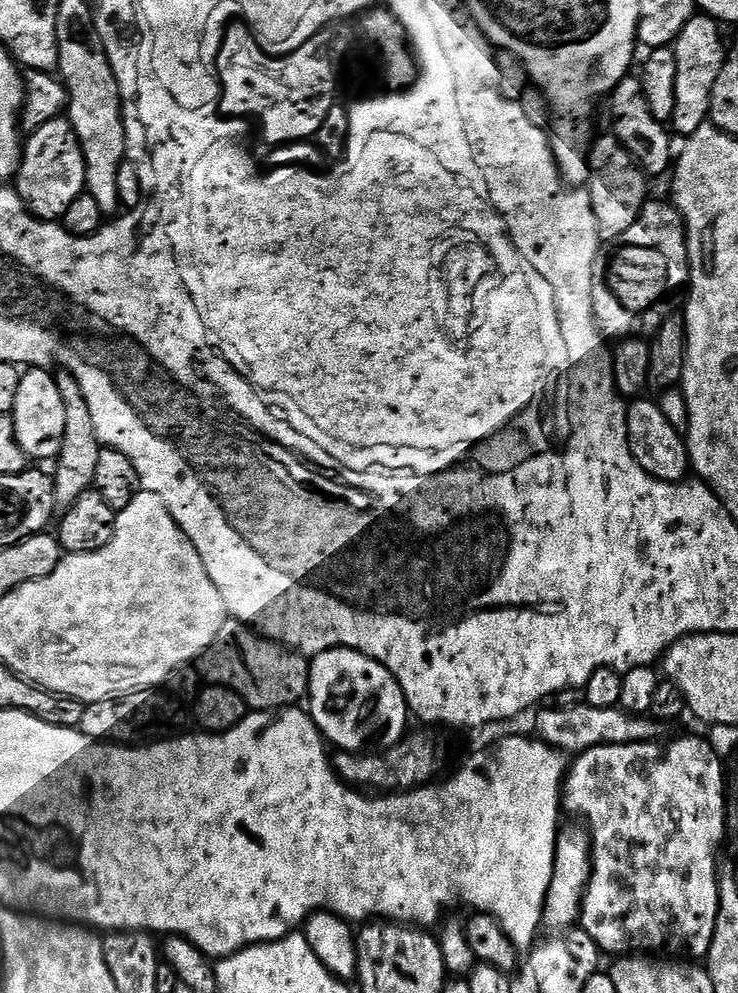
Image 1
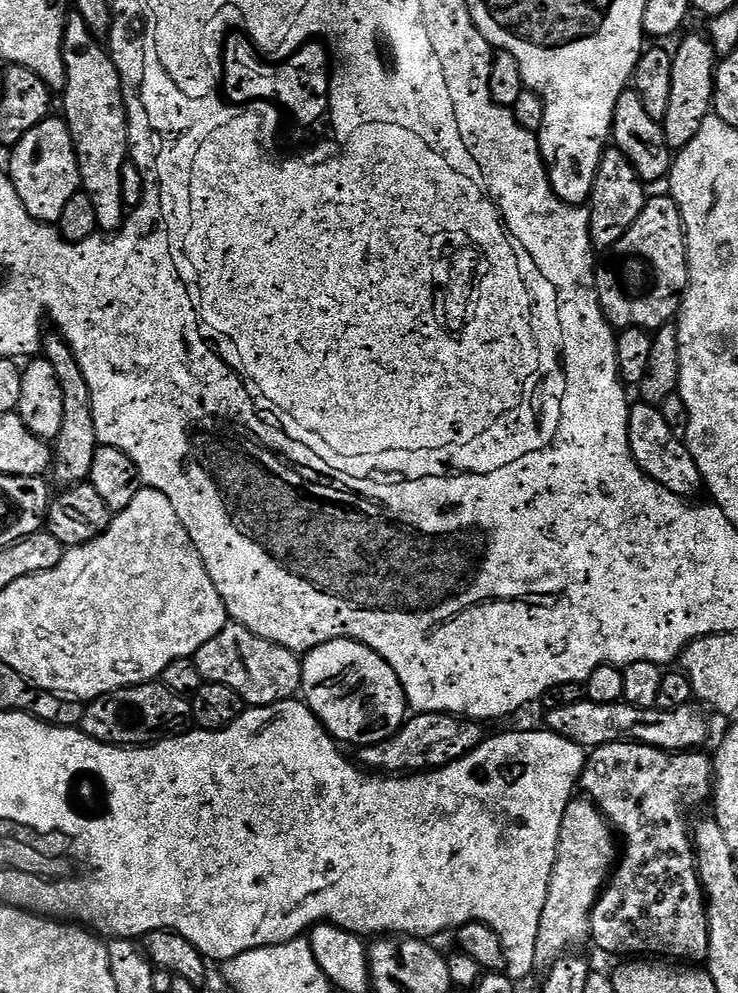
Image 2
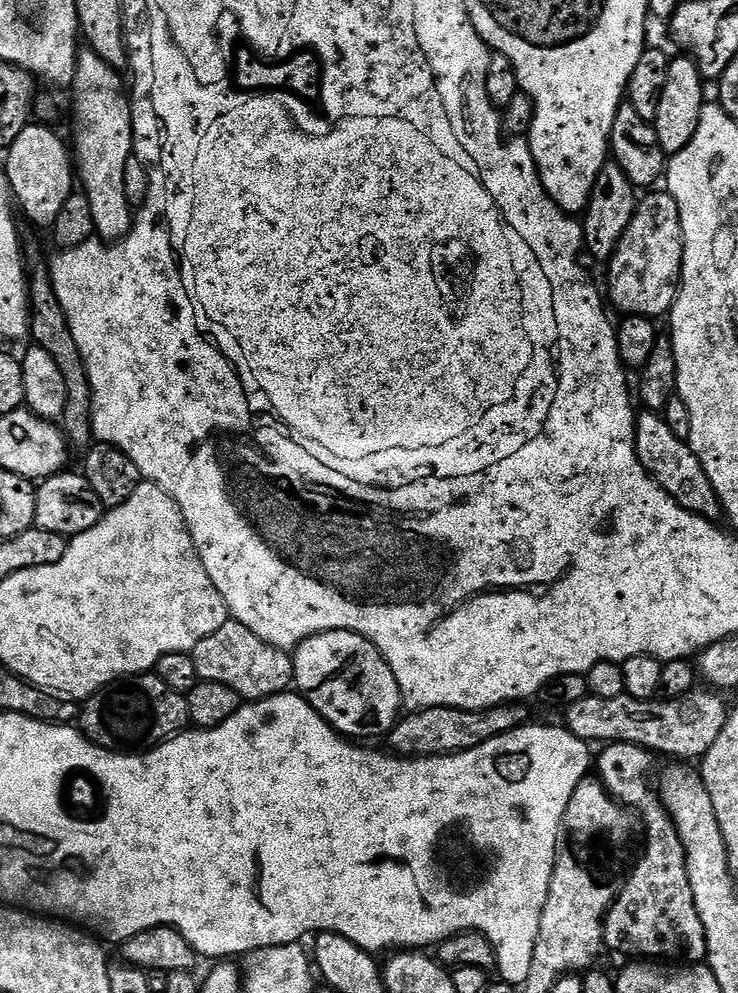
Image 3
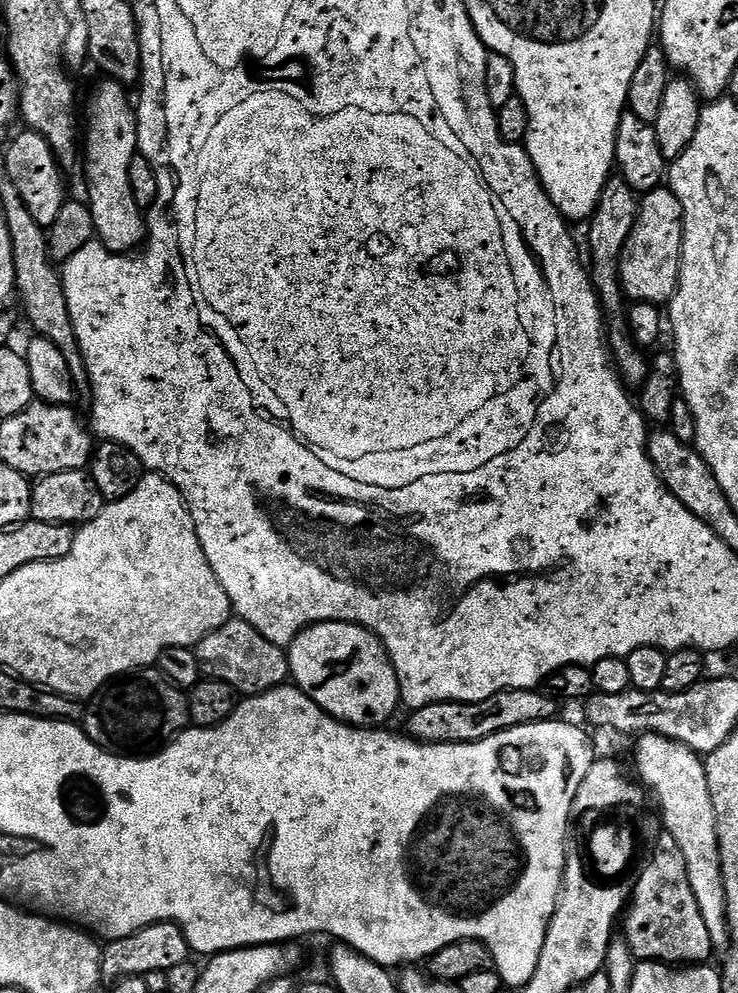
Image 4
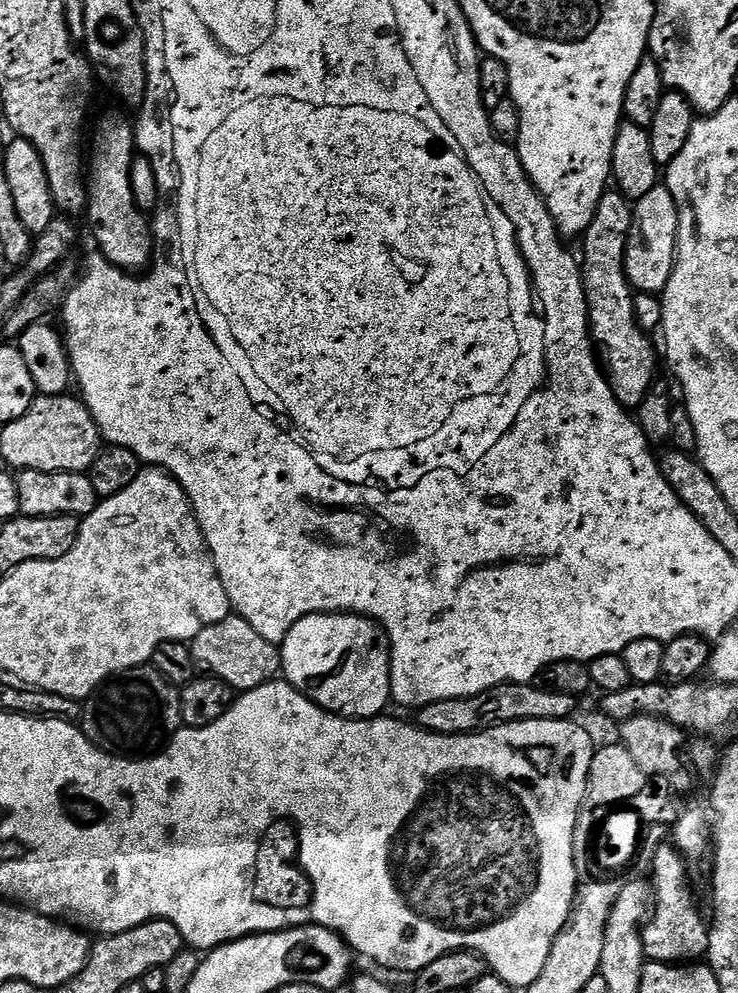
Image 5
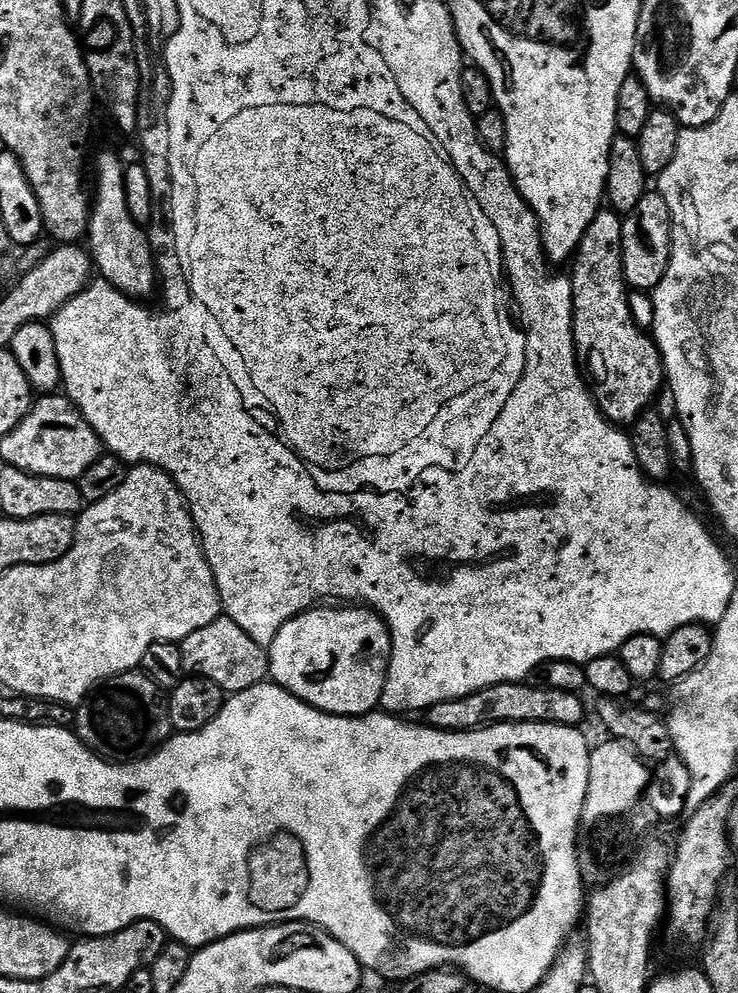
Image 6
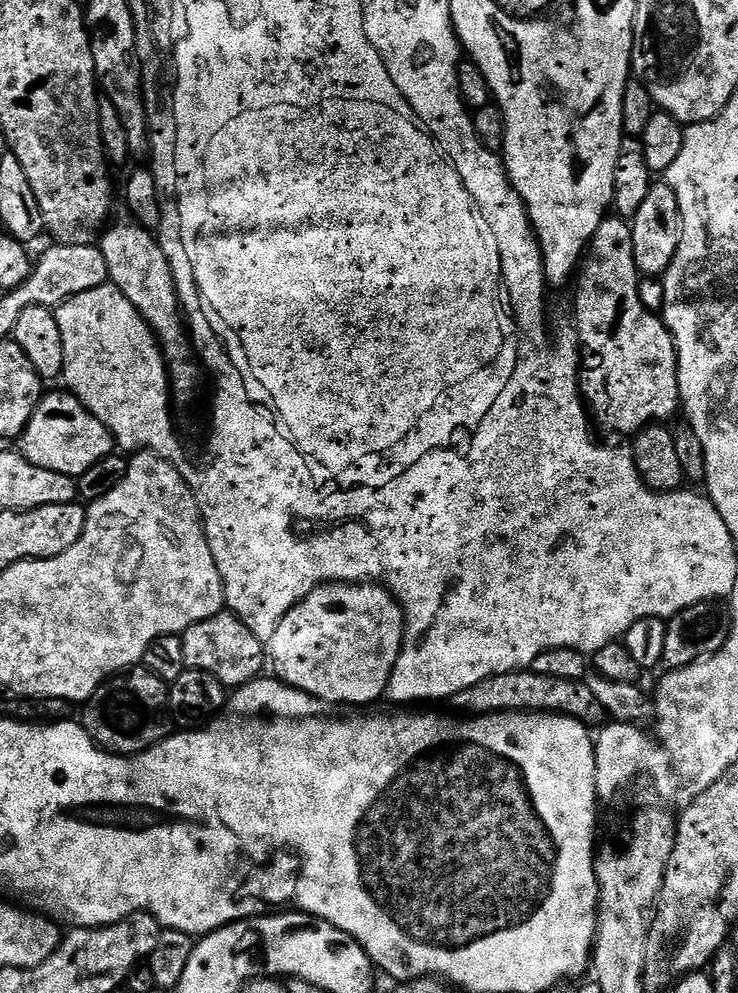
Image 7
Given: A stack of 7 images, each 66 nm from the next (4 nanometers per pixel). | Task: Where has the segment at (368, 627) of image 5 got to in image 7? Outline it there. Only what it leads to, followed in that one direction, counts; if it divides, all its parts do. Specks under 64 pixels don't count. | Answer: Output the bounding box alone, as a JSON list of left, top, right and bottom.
[266,582,404,704]

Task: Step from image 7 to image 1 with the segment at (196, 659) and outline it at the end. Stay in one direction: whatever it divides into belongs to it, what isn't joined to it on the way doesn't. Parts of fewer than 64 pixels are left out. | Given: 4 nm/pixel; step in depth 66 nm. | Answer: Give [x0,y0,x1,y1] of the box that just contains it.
[198,618,309,710]

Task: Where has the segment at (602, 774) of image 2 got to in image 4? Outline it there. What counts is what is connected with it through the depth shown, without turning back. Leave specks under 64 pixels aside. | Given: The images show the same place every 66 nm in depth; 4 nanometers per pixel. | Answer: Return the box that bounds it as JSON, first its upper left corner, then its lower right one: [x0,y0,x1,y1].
[622,834,714,966]

